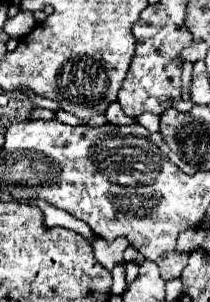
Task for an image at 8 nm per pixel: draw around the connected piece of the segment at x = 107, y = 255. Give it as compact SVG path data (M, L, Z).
M94 235L94 241L92 241L92 249L94 249L94 257L96 261L106 267L106 269L112 269L112 265L118 265L120 263L120 255L124 253L124 249L128 247L130 243L126 241L126 237L118 237L114 241L106 241L98 235Z

